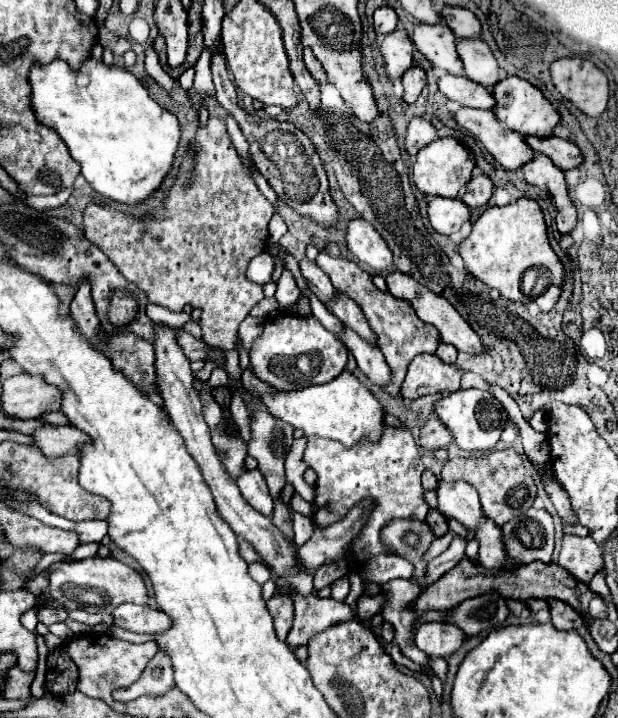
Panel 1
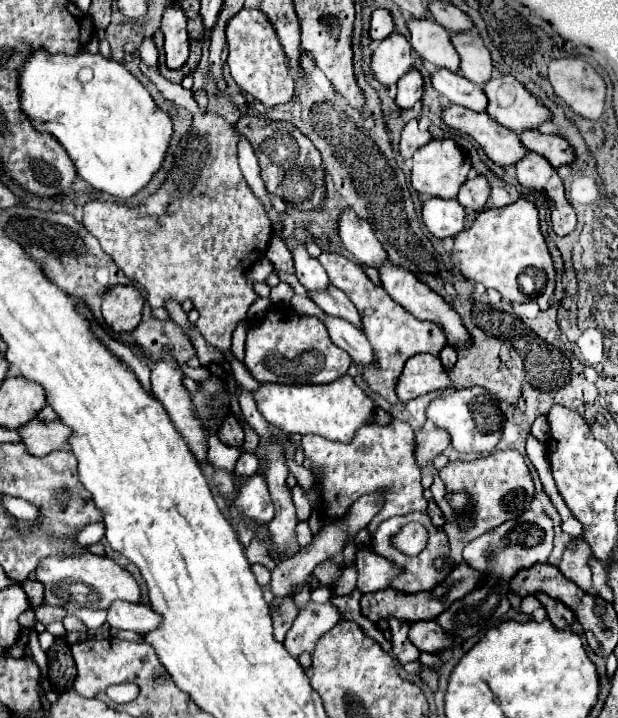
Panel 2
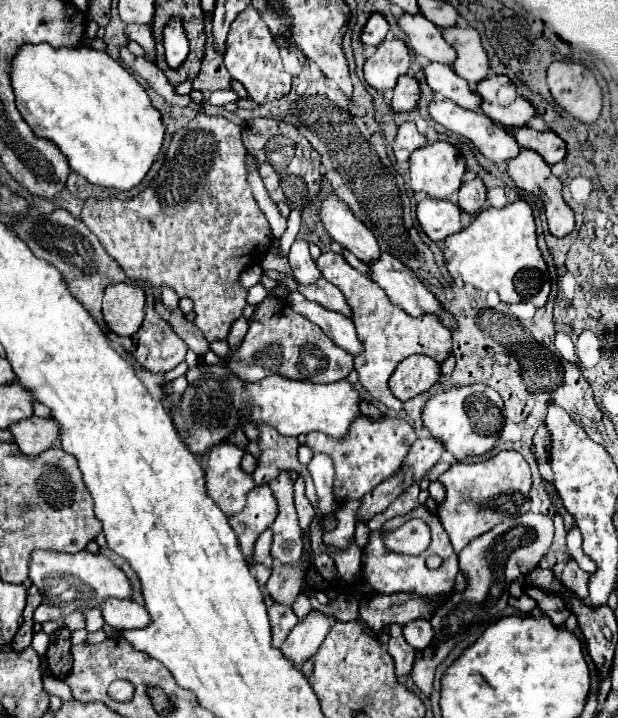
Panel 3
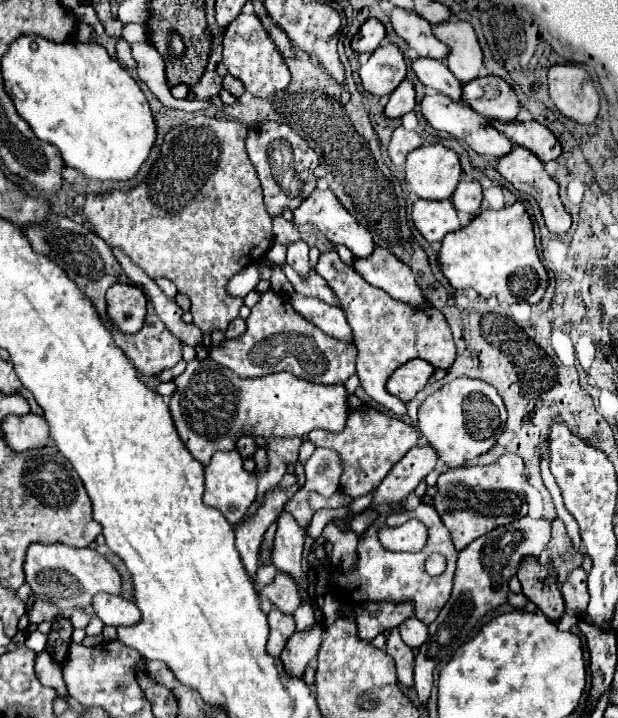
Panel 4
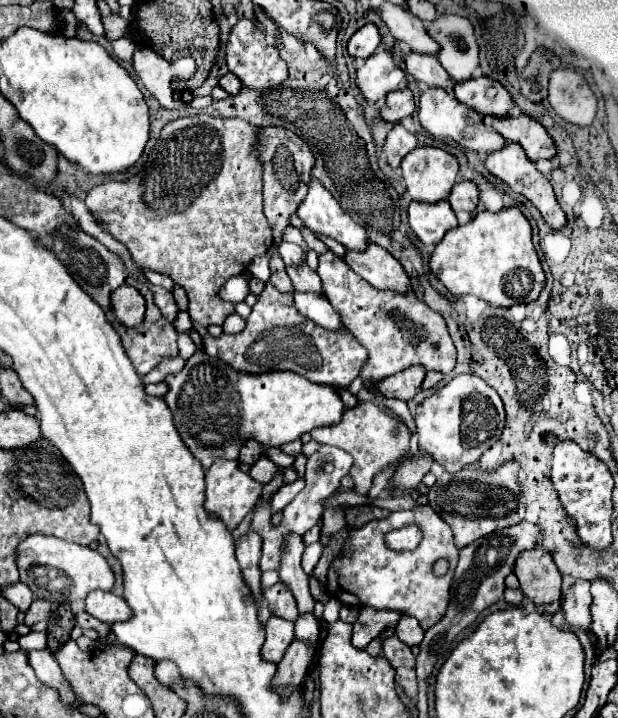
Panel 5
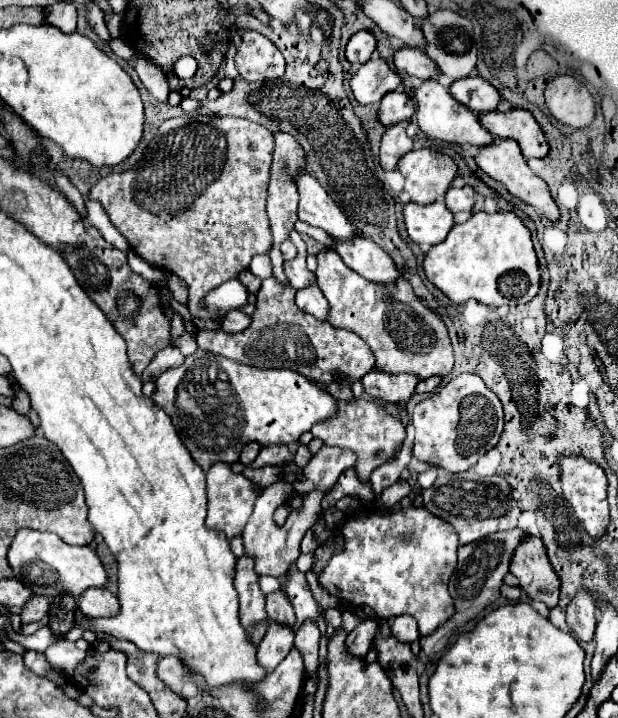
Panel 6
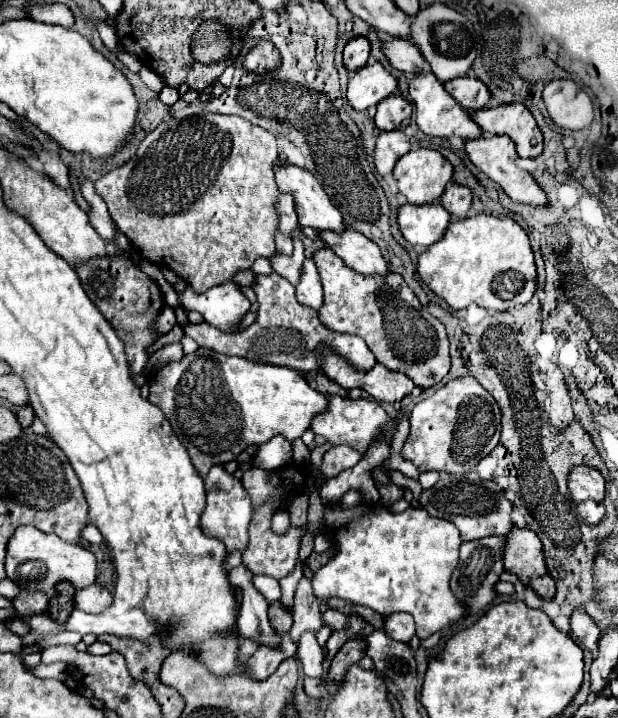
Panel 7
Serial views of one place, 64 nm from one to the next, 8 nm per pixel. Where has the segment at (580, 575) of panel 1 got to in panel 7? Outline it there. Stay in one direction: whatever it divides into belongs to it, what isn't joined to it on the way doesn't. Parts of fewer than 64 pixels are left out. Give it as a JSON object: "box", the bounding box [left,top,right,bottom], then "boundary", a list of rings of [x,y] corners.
{"box":[570,610,600,652],"boundary":[[[576,610],[570,618],[570,626],[574,636],[590,650],[596,652],[598,650],[598,638],[600,638],[600,630],[596,628],[594,620],[584,612],[584,610]]]}

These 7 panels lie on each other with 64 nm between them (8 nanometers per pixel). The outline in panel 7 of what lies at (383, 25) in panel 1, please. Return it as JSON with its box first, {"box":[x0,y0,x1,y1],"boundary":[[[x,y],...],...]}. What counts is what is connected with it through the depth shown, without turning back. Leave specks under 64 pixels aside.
{"box":[344,38,370,70],"boundary":[[[354,38],[346,44],[344,48],[344,66],[348,70],[358,70],[368,62],[368,54],[370,54],[370,44],[366,38]]]}

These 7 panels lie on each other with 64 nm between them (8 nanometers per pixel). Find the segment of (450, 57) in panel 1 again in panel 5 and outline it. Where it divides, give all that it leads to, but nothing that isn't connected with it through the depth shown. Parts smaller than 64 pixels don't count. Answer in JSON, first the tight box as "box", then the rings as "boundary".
{"box":[374,2,436,54],"boundary":[[[384,2],[380,8],[374,8],[374,12],[388,26],[390,34],[396,40],[404,40],[410,46],[410,50],[420,54],[436,54],[436,42],[424,32],[422,22],[416,20],[412,12],[390,2]]]}

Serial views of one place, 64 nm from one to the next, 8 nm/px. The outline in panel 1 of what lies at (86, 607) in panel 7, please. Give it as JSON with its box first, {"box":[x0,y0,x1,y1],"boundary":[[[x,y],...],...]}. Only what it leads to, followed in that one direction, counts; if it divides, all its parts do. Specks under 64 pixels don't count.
{"box":[112,604,170,634],"boundary":[[[120,604],[112,612],[114,624],[118,628],[138,632],[138,634],[156,634],[168,628],[170,620],[160,612],[158,608],[152,606],[138,606],[138,604]]]}

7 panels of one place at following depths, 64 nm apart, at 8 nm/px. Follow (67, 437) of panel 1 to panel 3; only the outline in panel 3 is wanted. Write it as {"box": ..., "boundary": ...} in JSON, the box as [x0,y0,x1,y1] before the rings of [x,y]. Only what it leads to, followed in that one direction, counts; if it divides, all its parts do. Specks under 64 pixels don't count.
{"box":[8,416,58,454],"boundary":[[[30,416],[30,418],[10,424],[8,430],[12,432],[12,442],[24,454],[40,454],[52,448],[54,444],[58,444],[56,422],[50,418]]]}

